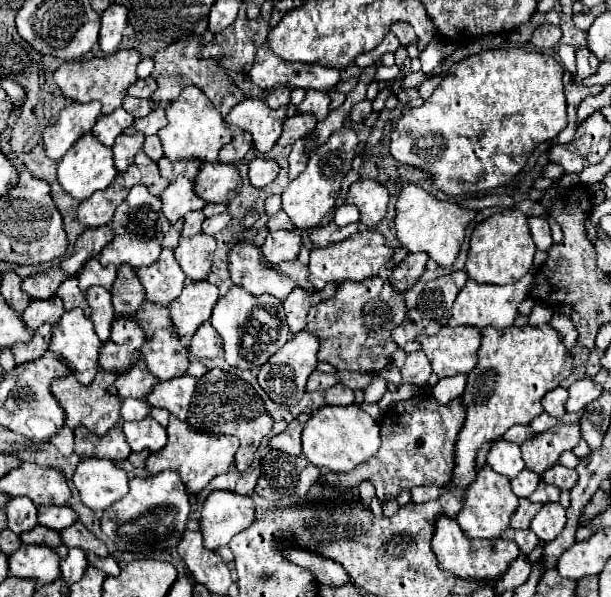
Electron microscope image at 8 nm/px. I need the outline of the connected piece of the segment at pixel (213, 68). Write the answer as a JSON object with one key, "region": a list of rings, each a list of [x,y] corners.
{"region":[[[191,37],[191,39],[183,39],[183,41],[177,41],[177,43],[171,43],[169,47],[157,51],[155,55],[155,71],[151,73],[151,79],[157,81],[157,89],[155,93],[151,95],[151,101],[159,103],[159,101],[173,101],[179,97],[181,89],[187,87],[187,85],[195,85],[199,87],[207,99],[223,113],[223,117],[237,105],[245,99],[243,91],[233,83],[233,79],[219,69],[219,63],[215,59],[201,59],[199,57],[199,51],[201,51],[201,45],[199,45],[199,37]]]}

